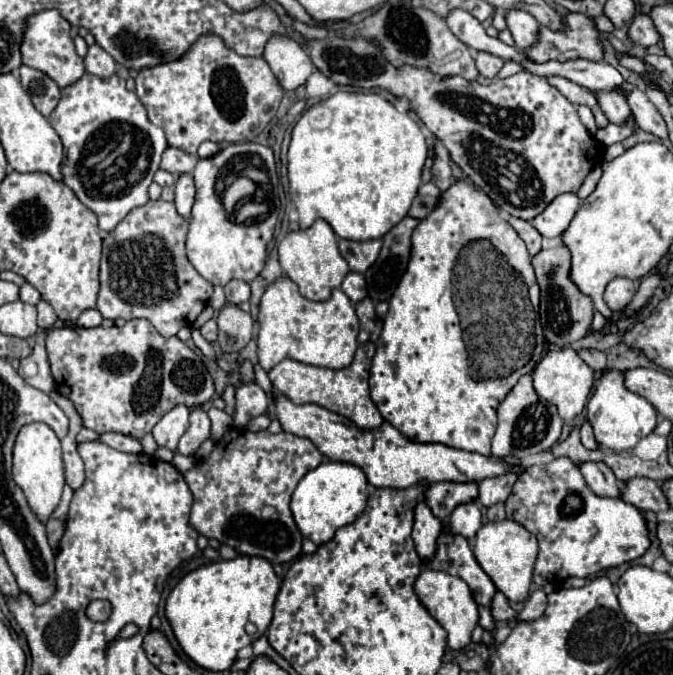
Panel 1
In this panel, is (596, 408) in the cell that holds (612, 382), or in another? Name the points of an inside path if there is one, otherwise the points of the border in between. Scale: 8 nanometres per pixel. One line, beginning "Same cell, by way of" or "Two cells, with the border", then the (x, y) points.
Same cell, by way of (595, 407)

